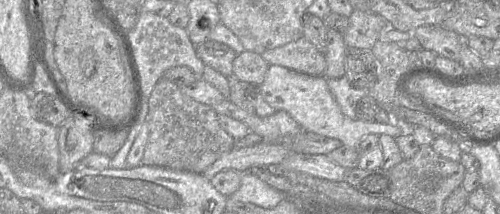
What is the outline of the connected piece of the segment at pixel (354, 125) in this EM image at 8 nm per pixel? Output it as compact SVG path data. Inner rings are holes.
M278 65L269 66L264 81L259 85L259 90L263 99L275 111L287 112L303 131L338 139L342 145L353 149L358 149L362 138L369 134L387 134L396 138L401 134L413 134L415 127L394 120L389 123L372 123L357 118L348 118L343 114L332 95L326 77L310 76Z

